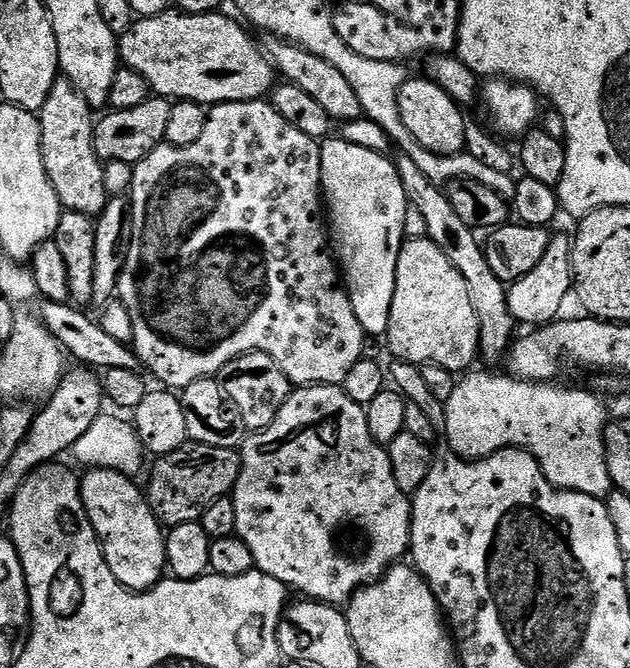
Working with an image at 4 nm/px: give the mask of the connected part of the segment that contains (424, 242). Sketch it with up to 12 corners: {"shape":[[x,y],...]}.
{"shape":[[430,239],[400,250],[387,340],[407,364],[477,363],[470,290]]}

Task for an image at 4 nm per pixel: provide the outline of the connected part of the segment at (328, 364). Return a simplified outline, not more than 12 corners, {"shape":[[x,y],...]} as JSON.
{"shape":[[267,99],[135,165],[118,298],[165,389],[366,333],[320,144]]}

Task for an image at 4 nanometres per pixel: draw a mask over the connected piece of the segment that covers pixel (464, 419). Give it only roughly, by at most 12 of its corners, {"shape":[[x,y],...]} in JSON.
{"shape":[[469,371],[442,436],[464,460],[530,452],[558,490],[607,497],[592,392]]}

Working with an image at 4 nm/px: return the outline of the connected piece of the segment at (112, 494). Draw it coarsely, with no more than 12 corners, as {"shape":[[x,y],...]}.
{"shape":[[120,472],[83,473],[80,497],[114,578],[166,576],[166,532]]}

